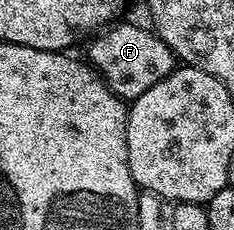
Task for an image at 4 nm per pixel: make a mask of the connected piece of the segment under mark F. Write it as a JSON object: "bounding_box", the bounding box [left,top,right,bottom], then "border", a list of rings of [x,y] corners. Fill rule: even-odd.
{"bounding_box":[87,23,178,102],"border":[[[113,23],[99,34],[87,41],[87,63],[99,72],[107,86],[115,96],[125,102],[137,100],[154,82],[162,82],[178,66],[176,55],[162,42],[151,27],[143,28],[140,24]]]}

